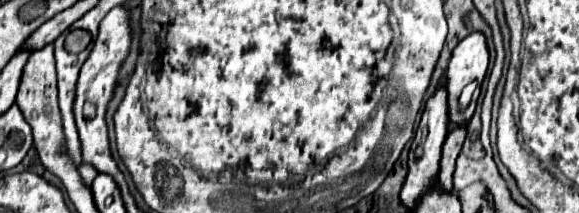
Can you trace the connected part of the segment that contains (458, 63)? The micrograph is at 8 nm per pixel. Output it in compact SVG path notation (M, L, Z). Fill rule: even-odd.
M474 31L468 37L464 37L456 49L452 51L448 69L446 69L446 93L448 93L448 103L450 103L450 111L456 111L456 117L450 119L448 127L458 127L458 125L466 125L470 121L470 113L472 113L472 105L466 111L468 115L458 113L458 97L462 93L462 89L470 83L482 83L484 75L488 69L488 47L486 47L486 39L482 33Z

